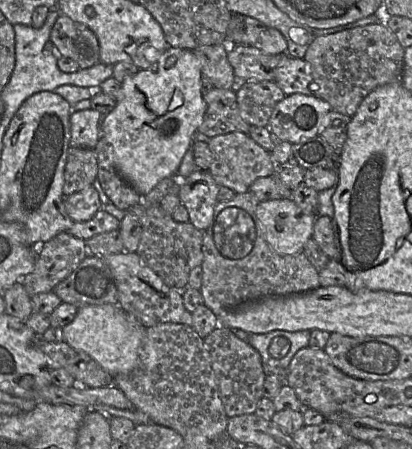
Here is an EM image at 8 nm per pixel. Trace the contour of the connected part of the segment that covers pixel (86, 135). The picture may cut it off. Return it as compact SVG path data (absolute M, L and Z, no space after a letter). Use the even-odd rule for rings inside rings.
M94 109L73 111L70 115L71 147L92 149L101 138L101 125L105 115Z

